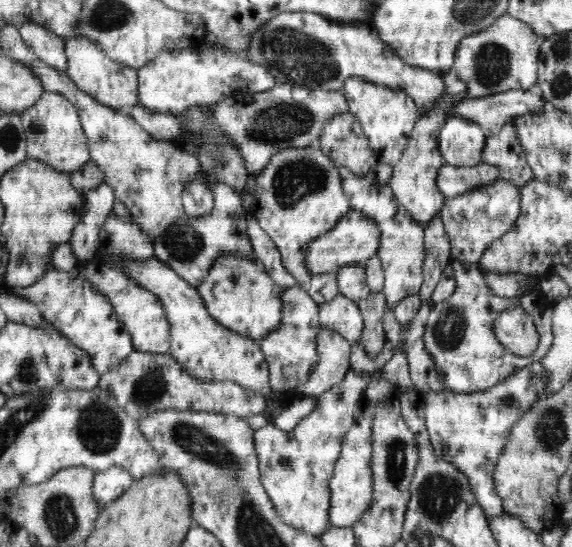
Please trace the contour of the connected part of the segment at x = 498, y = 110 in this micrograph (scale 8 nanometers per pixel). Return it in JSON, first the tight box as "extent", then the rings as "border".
{"extent":[451,89,550,134],"border":[[[536,89],[511,90],[478,99],[464,99],[451,113],[477,123],[484,132],[497,134],[512,117],[550,110]]]}

